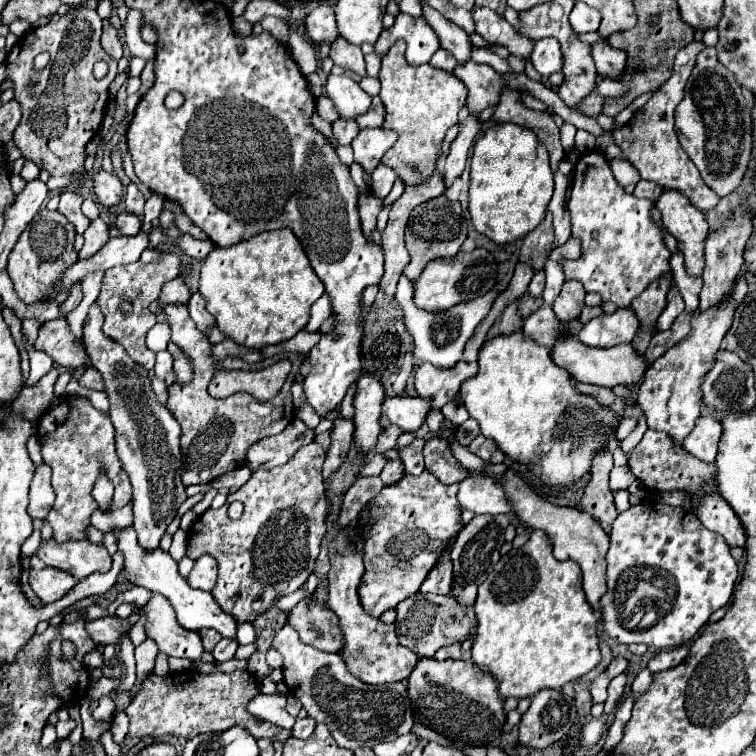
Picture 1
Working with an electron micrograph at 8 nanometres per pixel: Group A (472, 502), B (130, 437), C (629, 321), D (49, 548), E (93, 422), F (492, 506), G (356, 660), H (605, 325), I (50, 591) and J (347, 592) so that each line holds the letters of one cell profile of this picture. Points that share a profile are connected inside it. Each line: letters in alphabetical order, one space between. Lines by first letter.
A F
B
C H
D
E
G J
I

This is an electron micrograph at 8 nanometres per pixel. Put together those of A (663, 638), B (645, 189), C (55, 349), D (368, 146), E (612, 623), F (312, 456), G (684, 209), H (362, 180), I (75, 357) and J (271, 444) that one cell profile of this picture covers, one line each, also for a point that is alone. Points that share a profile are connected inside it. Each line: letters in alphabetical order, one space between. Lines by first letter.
A E
B
C I
D
F
G
H
J

